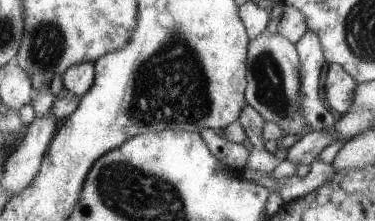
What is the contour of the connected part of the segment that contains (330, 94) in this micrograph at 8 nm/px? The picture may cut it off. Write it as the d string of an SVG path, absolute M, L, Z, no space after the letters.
M328 64L324 74L324 97L334 113L343 116L349 112L358 85L359 82L343 66Z

